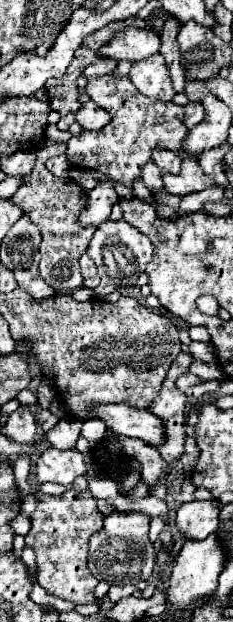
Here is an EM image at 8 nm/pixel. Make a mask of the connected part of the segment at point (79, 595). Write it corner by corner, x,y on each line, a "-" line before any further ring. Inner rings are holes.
68,489
60,497
50,497
50,495
38,493
36,501
38,501
38,507
32,513
32,529
30,529
30,533
24,539
26,539
26,545
30,549
34,549
34,553
36,553
36,567
38,567
36,575
38,575
40,587
44,587
48,595
60,597
60,599
66,599
66,601
72,601
72,603
96,601
96,597
94,597
96,577
90,573
90,569
86,565
88,539
90,539
92,533
102,529
102,521
104,521
104,515
96,507
96,499
92,497
92,493
88,489
84,489
84,491

